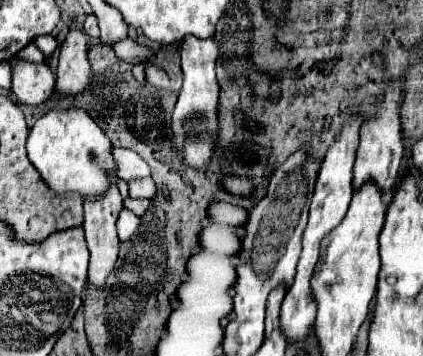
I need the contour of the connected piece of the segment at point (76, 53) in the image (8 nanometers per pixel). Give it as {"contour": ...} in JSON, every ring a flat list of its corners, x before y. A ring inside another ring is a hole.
{"contour":[[70,26,70,32,60,46,56,90,60,94,80,96,86,90,88,82,90,82,88,42,78,26]]}

